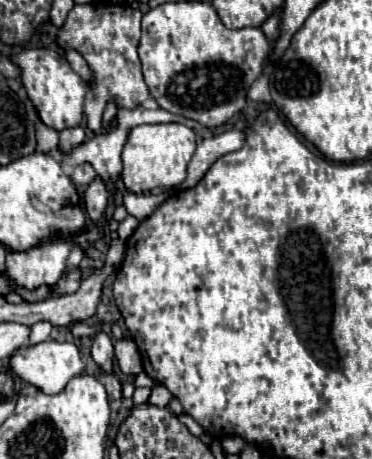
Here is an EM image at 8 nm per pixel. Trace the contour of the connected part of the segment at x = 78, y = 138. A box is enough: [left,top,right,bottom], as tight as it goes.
[60,126,86,154]

